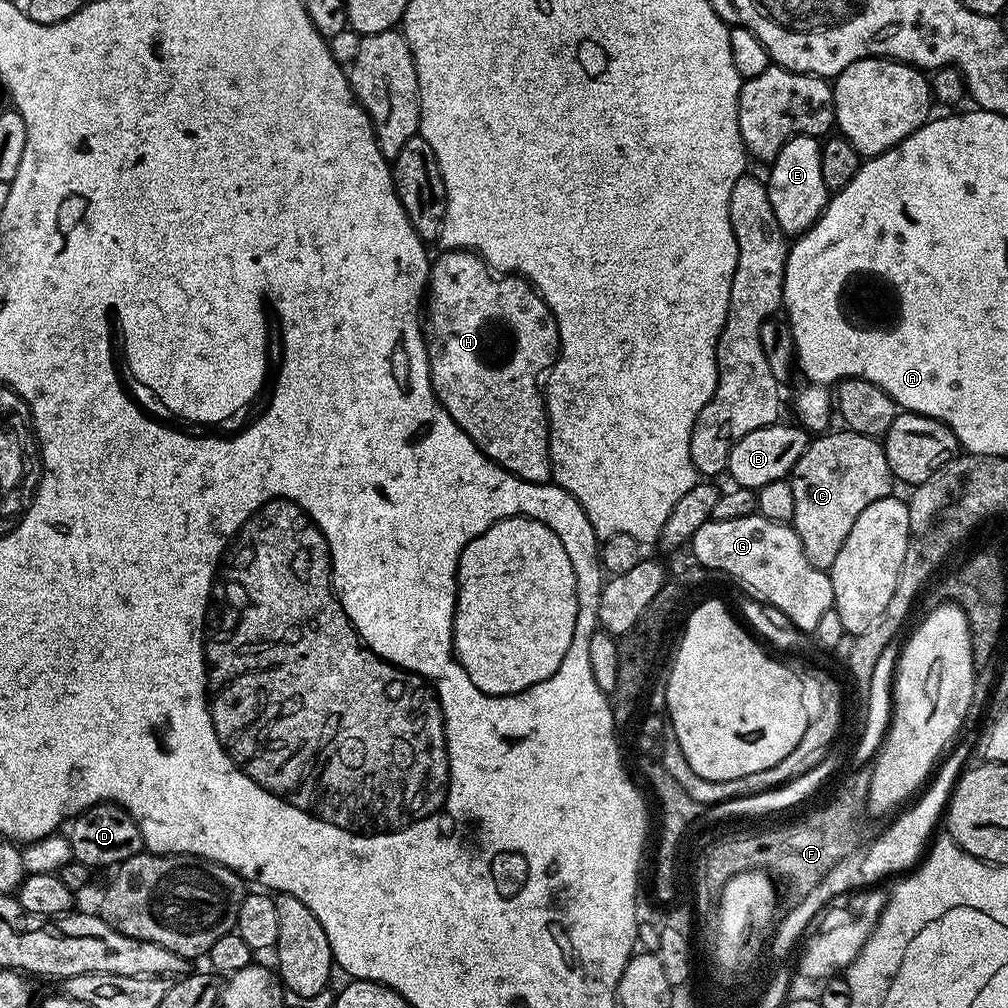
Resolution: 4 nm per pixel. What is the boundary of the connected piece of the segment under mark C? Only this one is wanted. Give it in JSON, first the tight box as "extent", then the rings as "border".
{"extent":[790,430,894,570],"border":[[[847,430],[817,435],[793,466],[790,483],[794,490],[794,518],[790,523],[802,542],[802,550],[806,550],[806,558],[810,558],[815,568],[825,570],[831,569],[834,558],[838,558],[838,550],[842,550],[846,534],[850,534],[854,522],[858,522],[858,514],[862,514],[870,502],[878,502],[894,492],[894,477],[890,462],[886,462],[883,443],[875,436],[863,436]]]}

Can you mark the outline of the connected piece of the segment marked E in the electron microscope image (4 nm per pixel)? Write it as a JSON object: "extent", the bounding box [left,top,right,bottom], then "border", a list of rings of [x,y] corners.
{"extent":[766,136,830,238],"border":[[[795,136],[782,146],[782,150],[772,161],[772,168],[766,175],[770,206],[774,206],[774,218],[782,226],[785,236],[795,238],[807,228],[816,224],[816,219],[824,213],[830,193],[826,182],[822,182],[821,141],[814,136]]]}

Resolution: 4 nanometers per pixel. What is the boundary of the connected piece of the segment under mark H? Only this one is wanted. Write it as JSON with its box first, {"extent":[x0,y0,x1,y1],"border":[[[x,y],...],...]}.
{"extent":[422,250,560,483],"border":[[[444,250],[439,254],[441,256],[437,260],[435,257],[430,264],[430,275],[426,289],[426,315],[422,320],[424,345],[428,347],[430,378],[436,400],[447,410],[450,418],[454,418],[454,422],[458,422],[458,426],[472,439],[474,446],[478,446],[478,450],[482,450],[482,454],[486,454],[498,466],[502,466],[507,472],[526,482],[549,483],[552,480],[552,459],[548,449],[548,413],[544,410],[542,377],[556,363],[556,358],[560,354],[560,331],[556,325],[554,314],[548,309],[544,299],[536,293],[535,288],[523,276],[493,274],[488,265],[475,252]]]}

